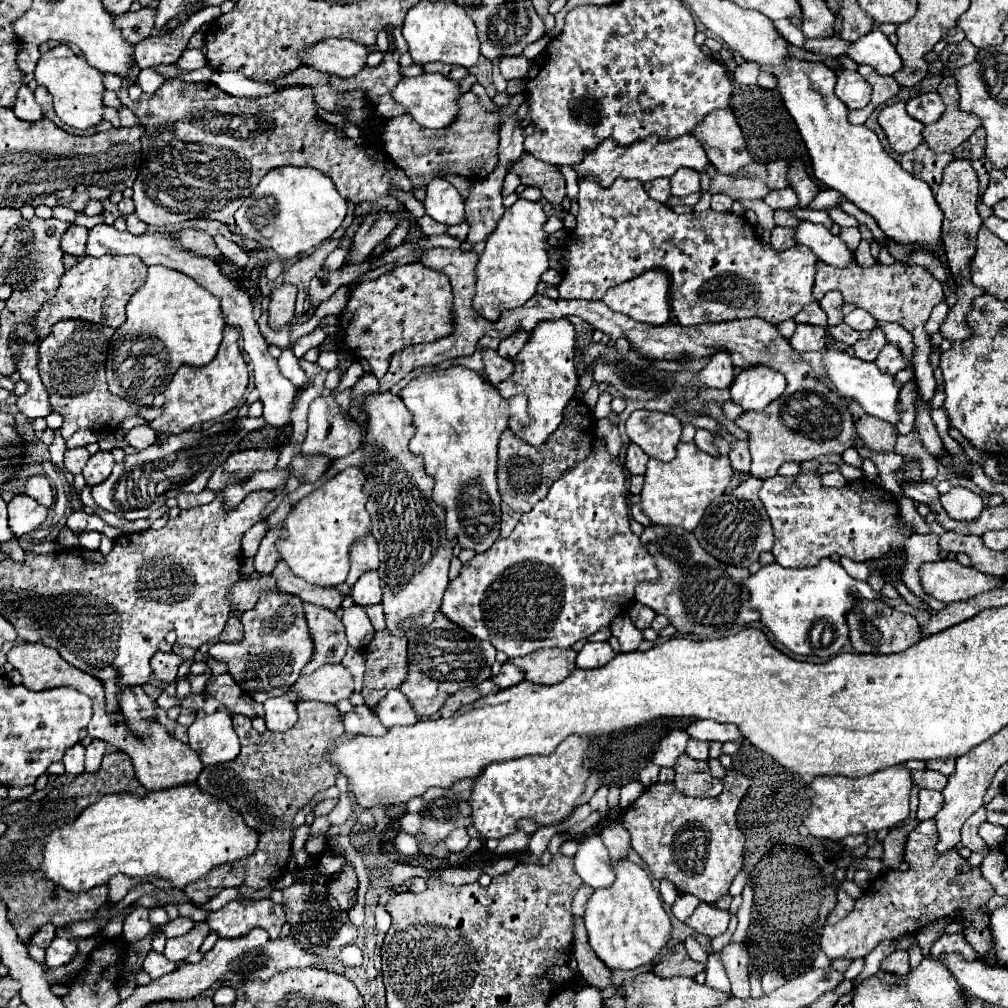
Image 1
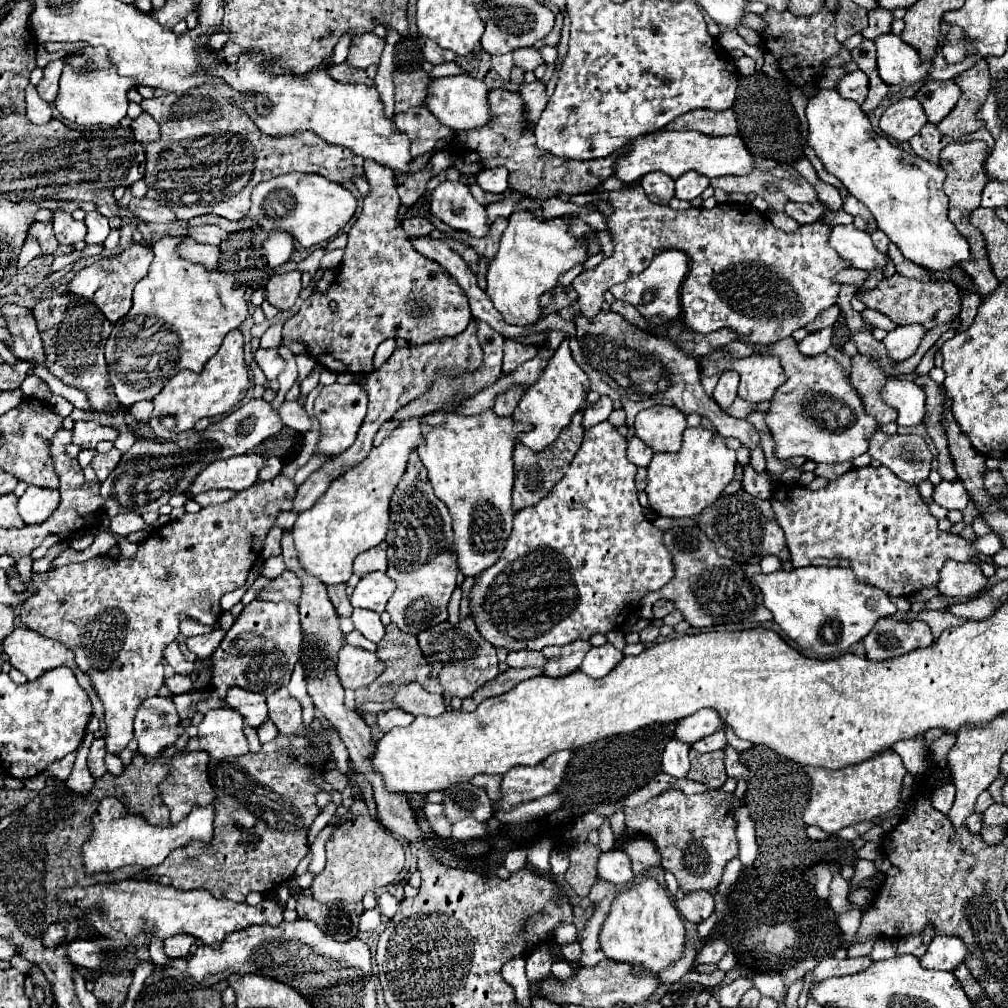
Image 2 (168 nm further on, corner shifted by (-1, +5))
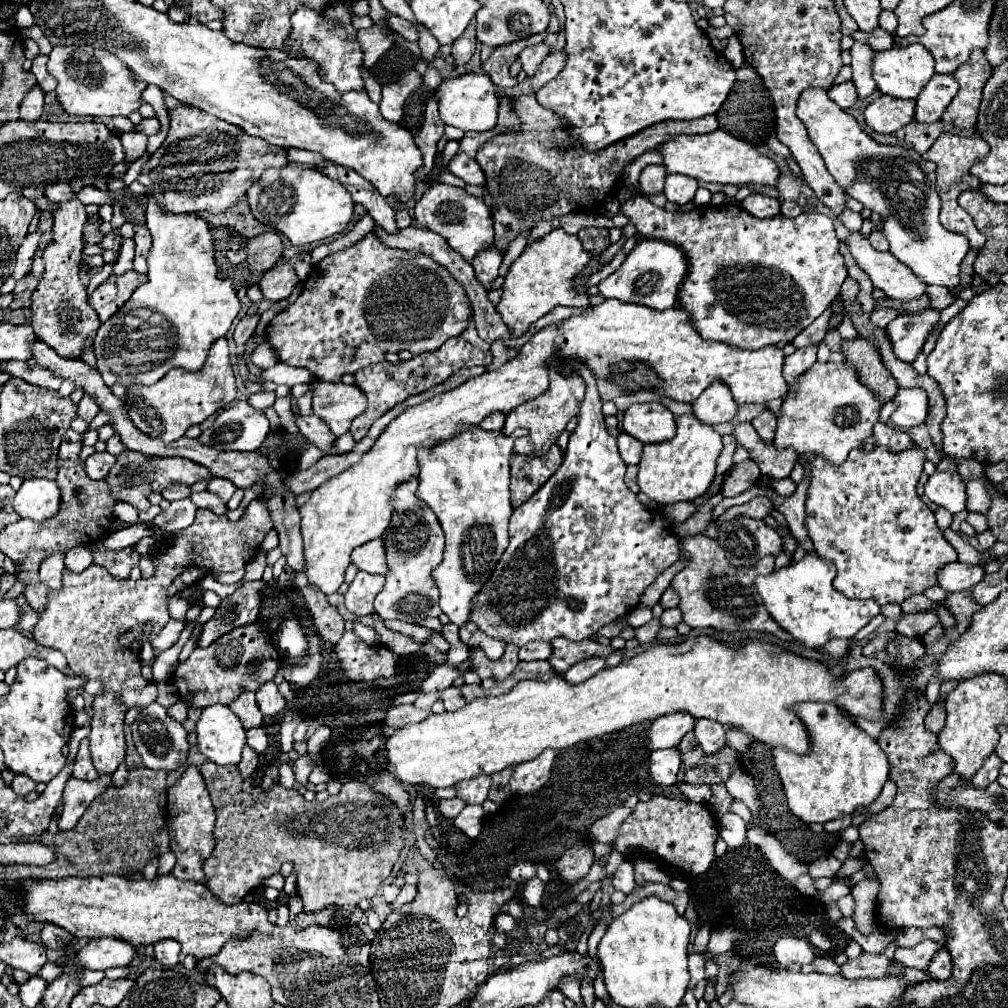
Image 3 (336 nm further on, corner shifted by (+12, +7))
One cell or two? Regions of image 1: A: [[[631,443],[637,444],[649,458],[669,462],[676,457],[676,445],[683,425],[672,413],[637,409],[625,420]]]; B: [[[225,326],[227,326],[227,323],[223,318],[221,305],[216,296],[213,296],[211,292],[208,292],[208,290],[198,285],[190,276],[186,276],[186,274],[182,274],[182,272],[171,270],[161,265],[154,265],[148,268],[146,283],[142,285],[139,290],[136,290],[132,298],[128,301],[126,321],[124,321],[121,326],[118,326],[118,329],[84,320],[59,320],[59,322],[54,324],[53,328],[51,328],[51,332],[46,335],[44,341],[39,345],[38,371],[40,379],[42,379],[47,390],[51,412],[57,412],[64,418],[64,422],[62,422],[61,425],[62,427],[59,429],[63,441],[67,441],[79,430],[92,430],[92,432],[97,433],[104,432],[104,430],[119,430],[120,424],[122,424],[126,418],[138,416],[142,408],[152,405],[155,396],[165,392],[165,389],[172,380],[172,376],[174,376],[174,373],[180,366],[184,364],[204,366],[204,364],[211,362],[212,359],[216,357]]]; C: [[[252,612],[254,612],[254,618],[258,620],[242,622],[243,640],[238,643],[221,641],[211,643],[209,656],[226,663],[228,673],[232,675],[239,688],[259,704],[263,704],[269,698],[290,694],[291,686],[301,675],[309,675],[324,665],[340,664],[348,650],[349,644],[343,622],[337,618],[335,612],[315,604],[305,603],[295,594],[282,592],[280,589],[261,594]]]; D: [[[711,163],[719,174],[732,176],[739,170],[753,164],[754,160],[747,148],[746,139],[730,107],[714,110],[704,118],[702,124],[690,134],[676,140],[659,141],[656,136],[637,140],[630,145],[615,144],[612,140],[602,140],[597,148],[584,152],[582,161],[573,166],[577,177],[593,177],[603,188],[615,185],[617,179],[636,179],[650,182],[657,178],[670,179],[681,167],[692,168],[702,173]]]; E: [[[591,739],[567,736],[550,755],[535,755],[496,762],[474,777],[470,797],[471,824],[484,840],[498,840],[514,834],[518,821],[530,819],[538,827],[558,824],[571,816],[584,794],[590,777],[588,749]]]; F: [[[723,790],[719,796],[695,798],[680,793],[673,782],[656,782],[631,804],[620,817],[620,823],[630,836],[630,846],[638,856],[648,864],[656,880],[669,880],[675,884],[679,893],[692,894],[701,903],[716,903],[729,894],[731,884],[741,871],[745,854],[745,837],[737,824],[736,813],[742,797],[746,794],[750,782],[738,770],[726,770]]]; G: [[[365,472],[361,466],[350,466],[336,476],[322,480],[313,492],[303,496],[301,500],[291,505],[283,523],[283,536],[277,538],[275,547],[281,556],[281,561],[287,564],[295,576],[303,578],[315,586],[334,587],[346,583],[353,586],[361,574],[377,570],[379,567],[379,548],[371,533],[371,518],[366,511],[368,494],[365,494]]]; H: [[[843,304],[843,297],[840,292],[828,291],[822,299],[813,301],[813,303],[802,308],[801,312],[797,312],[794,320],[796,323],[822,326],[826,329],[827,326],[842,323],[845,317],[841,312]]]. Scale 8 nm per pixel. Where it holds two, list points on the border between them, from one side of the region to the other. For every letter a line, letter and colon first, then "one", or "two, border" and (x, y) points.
A: one
B: two, border (115, 329), (109, 340), (104, 362), (108, 389), (115, 395), (145, 406)
C: two, border (305, 603), (302, 610), (305, 614), (314, 651), (303, 666), (301, 674)
D: two, border (691, 132), (699, 141), (709, 162)
E: one
F: one
G: two, border (370, 533), (360, 539), (356, 539), (349, 546), (346, 580)
H: two, border (818, 300), (818, 305), (826, 314), (827, 325)

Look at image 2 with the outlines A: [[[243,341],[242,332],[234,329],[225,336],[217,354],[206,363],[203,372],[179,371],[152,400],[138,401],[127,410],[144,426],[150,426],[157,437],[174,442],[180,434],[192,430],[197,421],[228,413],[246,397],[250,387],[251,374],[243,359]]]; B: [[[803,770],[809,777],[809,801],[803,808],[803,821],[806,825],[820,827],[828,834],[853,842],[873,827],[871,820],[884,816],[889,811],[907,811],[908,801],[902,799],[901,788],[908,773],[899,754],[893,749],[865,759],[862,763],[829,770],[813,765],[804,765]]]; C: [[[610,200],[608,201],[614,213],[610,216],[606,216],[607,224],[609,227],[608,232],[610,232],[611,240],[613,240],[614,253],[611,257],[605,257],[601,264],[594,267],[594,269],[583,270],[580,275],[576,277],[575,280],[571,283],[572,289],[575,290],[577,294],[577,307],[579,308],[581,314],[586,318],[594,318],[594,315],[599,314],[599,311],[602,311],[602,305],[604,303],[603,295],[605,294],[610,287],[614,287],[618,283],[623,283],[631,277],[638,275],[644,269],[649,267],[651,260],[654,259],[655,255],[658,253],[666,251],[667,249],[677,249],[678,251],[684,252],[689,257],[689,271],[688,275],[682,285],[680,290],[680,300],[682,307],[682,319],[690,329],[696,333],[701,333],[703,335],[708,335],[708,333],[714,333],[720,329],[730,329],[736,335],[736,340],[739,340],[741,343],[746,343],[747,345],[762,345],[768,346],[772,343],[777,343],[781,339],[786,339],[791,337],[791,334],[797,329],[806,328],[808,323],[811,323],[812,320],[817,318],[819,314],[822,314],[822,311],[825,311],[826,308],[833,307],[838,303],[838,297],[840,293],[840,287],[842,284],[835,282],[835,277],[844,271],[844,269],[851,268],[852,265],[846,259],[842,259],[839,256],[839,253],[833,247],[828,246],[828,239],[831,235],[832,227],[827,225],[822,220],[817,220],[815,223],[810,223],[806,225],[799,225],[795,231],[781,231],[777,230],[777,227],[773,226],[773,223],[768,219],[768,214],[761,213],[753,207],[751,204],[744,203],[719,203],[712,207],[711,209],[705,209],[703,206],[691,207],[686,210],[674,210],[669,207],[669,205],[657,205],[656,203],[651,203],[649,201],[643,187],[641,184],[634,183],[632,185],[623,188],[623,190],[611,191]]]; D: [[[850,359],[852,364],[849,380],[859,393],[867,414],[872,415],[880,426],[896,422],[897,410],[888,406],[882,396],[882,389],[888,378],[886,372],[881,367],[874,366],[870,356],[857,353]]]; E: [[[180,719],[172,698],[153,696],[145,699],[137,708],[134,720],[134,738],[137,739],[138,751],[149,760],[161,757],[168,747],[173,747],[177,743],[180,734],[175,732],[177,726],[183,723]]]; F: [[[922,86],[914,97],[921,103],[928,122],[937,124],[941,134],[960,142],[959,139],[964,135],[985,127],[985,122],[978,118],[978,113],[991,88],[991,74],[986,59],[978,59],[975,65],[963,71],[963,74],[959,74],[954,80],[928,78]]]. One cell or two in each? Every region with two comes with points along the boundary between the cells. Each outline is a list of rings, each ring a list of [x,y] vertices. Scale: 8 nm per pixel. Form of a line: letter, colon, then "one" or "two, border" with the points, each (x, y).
A: two, border (152, 400), (153, 408), (148, 416), (149, 425)
B: two, border (870, 820), (866, 819), (845, 826), (837, 834)
C: one
D: one
E: one
F: two, border (954, 79), (961, 94), (954, 107), (938, 124)

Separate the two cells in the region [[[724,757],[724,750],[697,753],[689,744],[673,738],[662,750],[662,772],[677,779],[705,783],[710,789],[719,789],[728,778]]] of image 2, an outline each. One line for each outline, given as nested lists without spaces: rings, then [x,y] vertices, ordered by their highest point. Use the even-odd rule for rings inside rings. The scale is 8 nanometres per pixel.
[[[673,738],[662,750],[662,772],[677,777],[677,779],[686,778],[688,771],[691,769],[689,750],[692,746],[682,743]]]
[[[695,749],[689,750],[691,769],[686,779],[705,783],[710,789],[719,789],[727,781],[727,772],[724,765],[725,751],[712,751],[711,753],[697,753]]]

